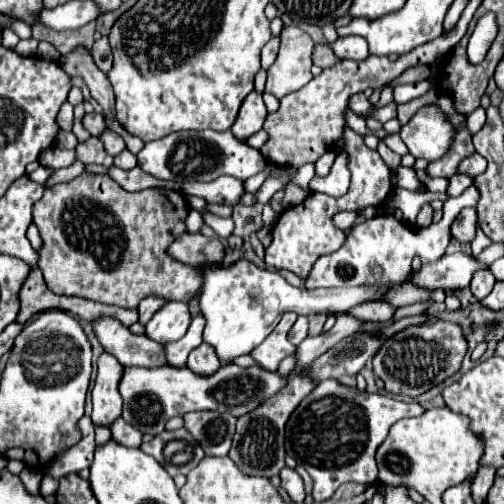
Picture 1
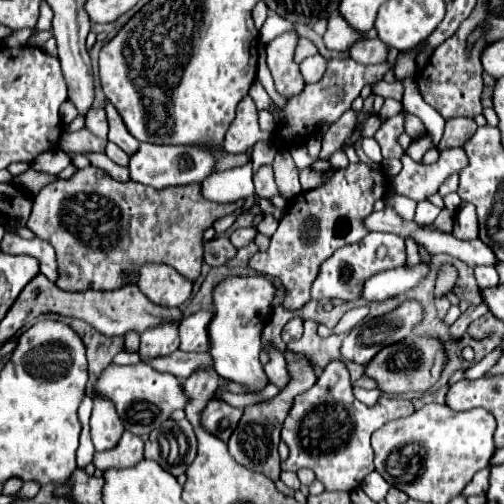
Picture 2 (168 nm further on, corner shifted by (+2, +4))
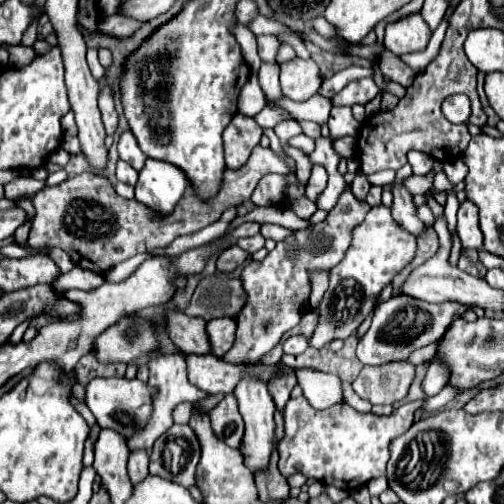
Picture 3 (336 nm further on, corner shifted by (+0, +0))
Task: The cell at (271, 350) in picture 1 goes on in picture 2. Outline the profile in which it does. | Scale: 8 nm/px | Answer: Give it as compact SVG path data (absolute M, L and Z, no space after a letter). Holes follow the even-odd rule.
M269 348L269 350L265 350L265 352L269 352L269 356L271 356L269 364L265 364L265 372L269 374L271 384L275 384L275 386L279 386L279 388L287 386L287 382L291 380L291 374L289 374L289 370L287 370L287 362L285 362L283 354L281 354L279 350L275 350L275 348Z

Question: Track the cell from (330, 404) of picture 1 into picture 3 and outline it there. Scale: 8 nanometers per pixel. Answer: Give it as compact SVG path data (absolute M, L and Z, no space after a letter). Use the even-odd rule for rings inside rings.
M305 396L291 398L285 406L285 438L279 442L279 472L291 476L301 472L307 478L315 478L323 484L333 484L341 490L353 490L367 484L371 478L385 476L385 464L389 460L389 442L407 432L415 420L415 412L425 400L415 400L393 410L389 416L373 412L361 414L345 400L327 410L313 410Z

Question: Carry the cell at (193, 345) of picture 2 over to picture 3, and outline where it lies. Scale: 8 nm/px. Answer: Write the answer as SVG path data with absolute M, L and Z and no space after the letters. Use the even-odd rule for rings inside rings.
M213 318L207 322L207 336L213 354L223 356L233 346L235 328L237 328L235 318Z

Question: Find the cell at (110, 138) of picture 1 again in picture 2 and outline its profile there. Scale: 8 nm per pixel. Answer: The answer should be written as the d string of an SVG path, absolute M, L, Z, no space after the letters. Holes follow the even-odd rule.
M109 142L107 144L107 152L105 152L115 164L119 164L119 166L127 166L129 164L129 156L119 148L119 146L115 146L113 142Z

